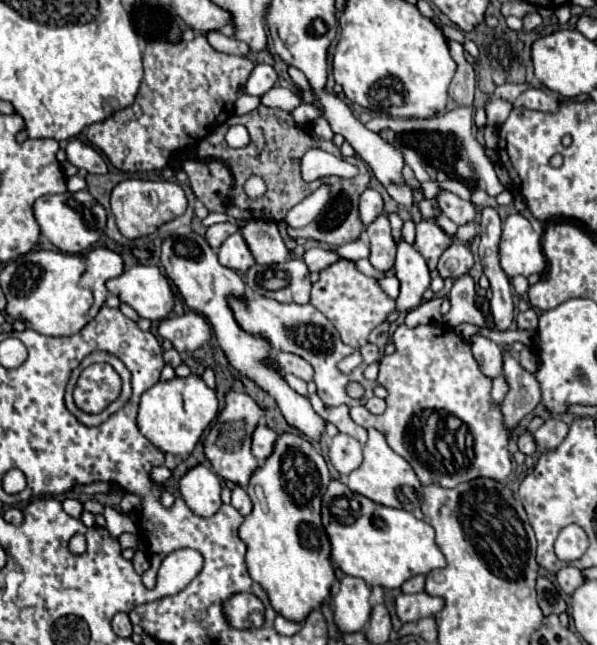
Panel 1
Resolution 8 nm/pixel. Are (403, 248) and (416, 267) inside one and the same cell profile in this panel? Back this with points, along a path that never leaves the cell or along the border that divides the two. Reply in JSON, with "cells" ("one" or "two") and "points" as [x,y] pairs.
{"cells":"one","points":[[416,264]]}

